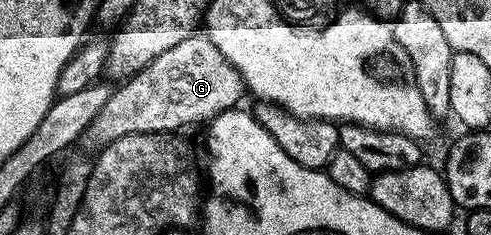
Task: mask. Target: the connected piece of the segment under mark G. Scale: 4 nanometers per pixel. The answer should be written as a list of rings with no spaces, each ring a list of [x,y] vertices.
[[[192,35],[164,51],[164,55],[156,55],[152,63],[117,88],[88,127],[88,137],[90,133],[95,146],[112,143],[126,133],[174,133],[185,125],[209,123],[216,115],[235,108],[242,93],[247,92],[240,71],[205,35]]]

